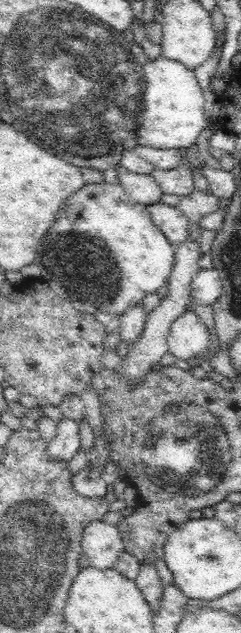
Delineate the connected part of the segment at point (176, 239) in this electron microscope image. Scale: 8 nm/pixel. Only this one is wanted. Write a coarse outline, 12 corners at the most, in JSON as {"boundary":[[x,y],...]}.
{"boundary":[[146,206],[174,248],[190,236],[189,220],[175,207]]}

